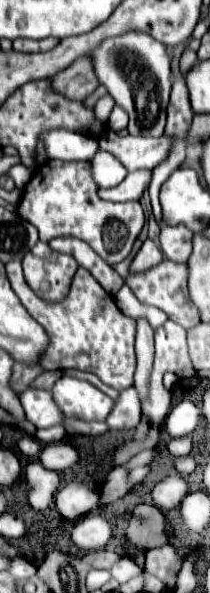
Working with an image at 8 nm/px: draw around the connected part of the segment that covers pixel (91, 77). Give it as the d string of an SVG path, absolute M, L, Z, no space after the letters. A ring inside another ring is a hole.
M76 58L76 62L50 78L50 86L66 98L84 100L98 88L96 74L92 74L92 62L86 58Z

